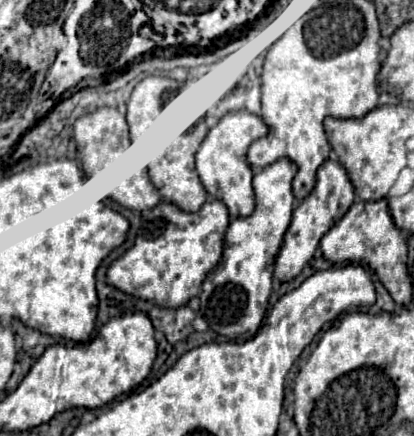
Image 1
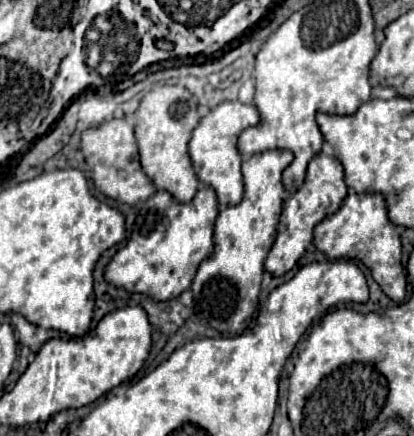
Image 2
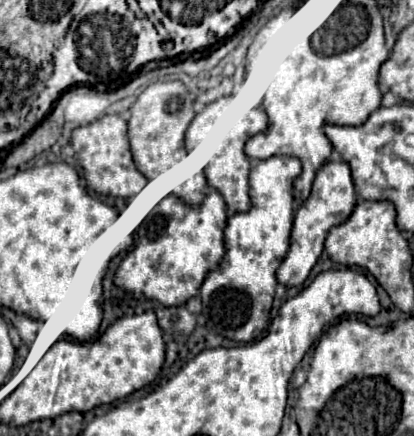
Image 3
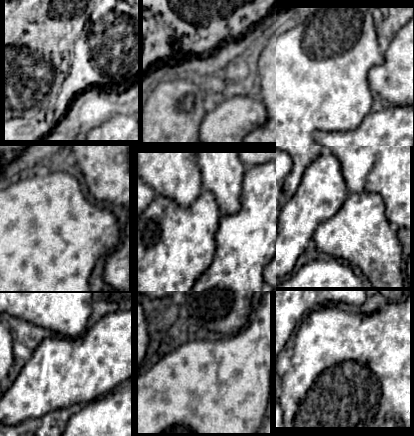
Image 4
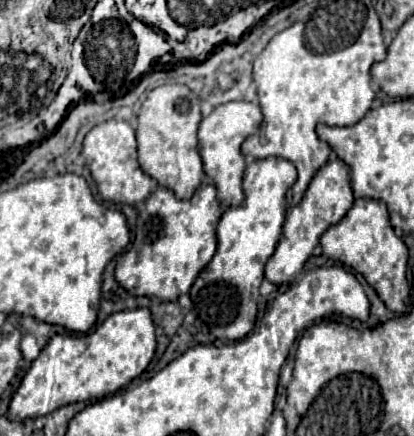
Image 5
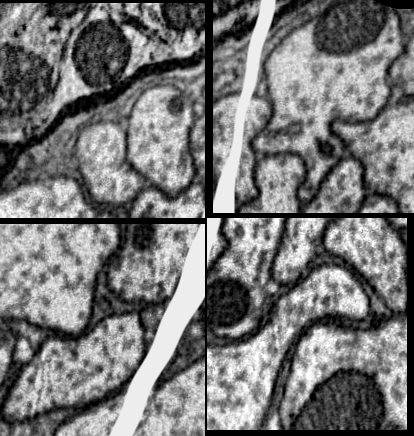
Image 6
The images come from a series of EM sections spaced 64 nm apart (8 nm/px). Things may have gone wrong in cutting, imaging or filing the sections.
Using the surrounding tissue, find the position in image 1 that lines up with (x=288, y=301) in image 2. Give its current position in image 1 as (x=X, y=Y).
(x=296, y=309)

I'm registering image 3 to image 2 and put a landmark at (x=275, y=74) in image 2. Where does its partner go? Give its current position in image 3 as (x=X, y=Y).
(x=284, y=80)

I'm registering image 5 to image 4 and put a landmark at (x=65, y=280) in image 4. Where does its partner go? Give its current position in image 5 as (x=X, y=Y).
(x=74, y=280)

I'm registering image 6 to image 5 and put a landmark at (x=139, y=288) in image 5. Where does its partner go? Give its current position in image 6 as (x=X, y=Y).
(x=128, y=292)

